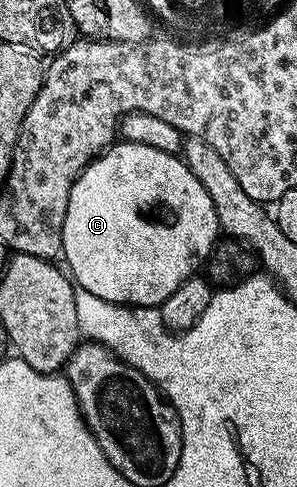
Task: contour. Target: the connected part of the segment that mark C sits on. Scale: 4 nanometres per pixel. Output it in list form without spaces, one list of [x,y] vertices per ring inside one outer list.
[[[120,140],[109,146],[100,157],[94,159],[72,183],[70,200],[66,204],[66,220],[62,224],[62,244],[64,245],[62,258],[63,261],[68,261],[67,269],[70,271],[73,283],[86,288],[86,292],[107,302],[117,302],[119,306],[159,307],[160,303],[168,299],[170,292],[174,292],[174,288],[178,288],[178,284],[193,277],[199,271],[196,269],[199,266],[201,269],[207,263],[221,234],[218,216],[214,212],[214,203],[210,201],[206,188],[202,188],[202,184],[198,184],[198,176],[194,176],[194,172],[190,172],[183,157],[158,152],[158,148],[146,148],[146,144],[134,144]]]

